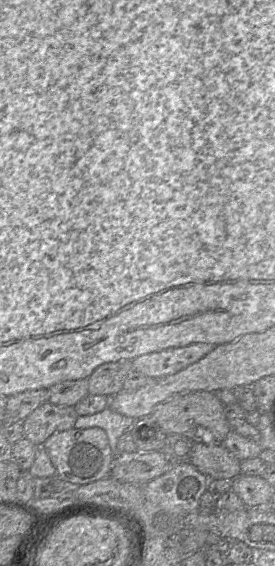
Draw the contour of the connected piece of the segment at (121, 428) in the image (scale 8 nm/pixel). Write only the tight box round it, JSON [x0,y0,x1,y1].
[74,408,135,458]

